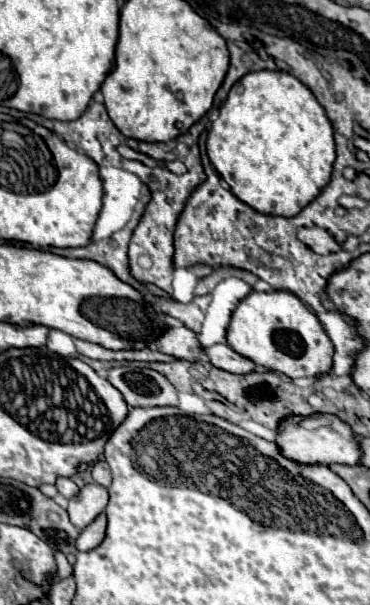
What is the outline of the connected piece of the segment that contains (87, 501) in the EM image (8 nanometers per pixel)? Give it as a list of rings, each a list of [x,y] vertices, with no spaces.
[[[88,483],[68,501],[68,515],[74,527],[88,527],[108,505],[108,491],[98,483]]]

